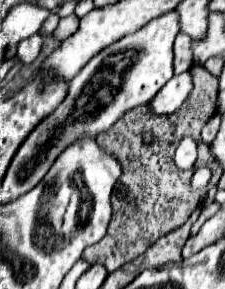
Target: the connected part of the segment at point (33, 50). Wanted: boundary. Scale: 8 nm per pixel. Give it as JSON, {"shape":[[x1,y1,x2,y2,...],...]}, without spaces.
{"shape":[[38,30,36,34,32,34,30,38,26,38,24,42,20,42,18,46,18,58,24,62,24,64,30,64,42,50,42,44,46,42,46,34,42,30]]}

